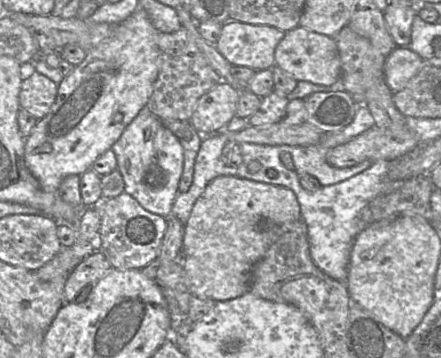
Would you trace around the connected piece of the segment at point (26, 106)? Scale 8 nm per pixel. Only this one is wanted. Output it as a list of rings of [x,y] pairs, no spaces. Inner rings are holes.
[[[37,71],[25,77],[19,93],[20,108],[37,120],[44,118],[56,100],[58,85]]]

